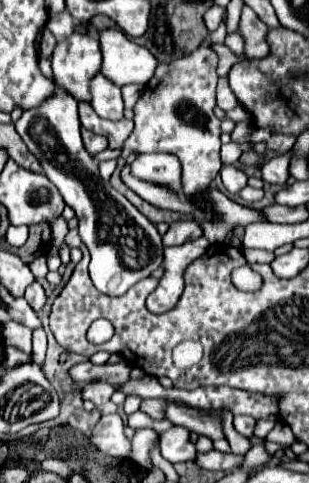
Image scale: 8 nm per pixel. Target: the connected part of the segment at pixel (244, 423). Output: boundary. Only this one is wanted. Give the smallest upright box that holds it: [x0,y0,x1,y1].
[233,415,256,438]

